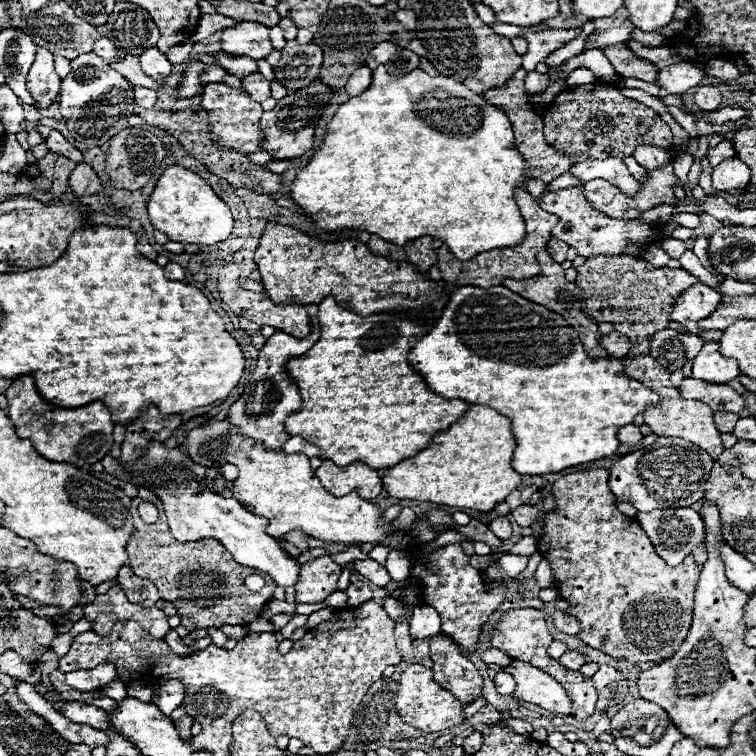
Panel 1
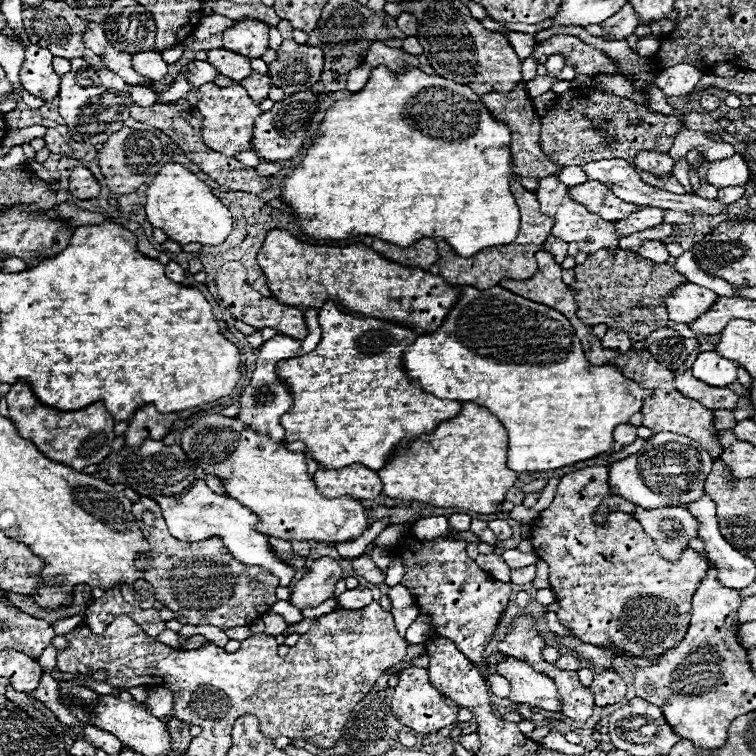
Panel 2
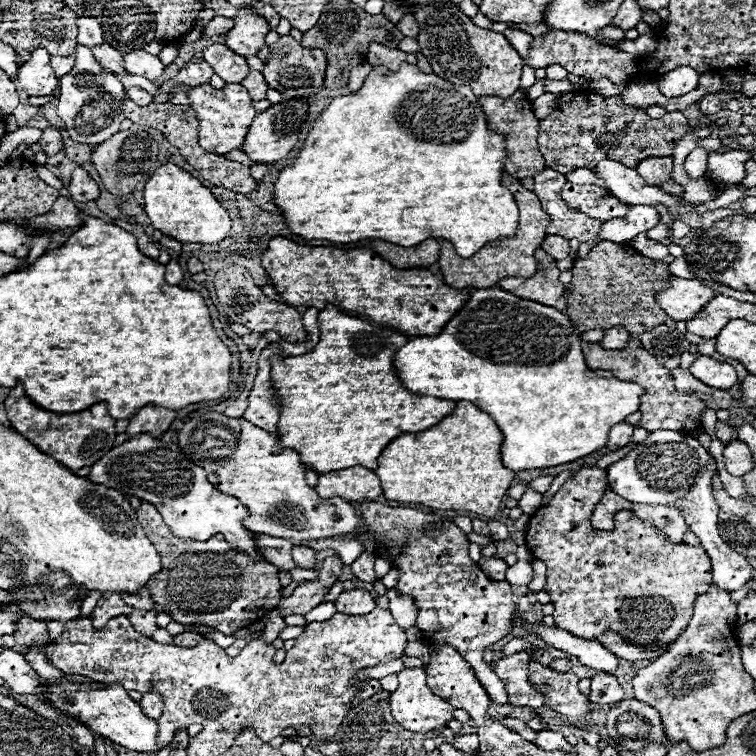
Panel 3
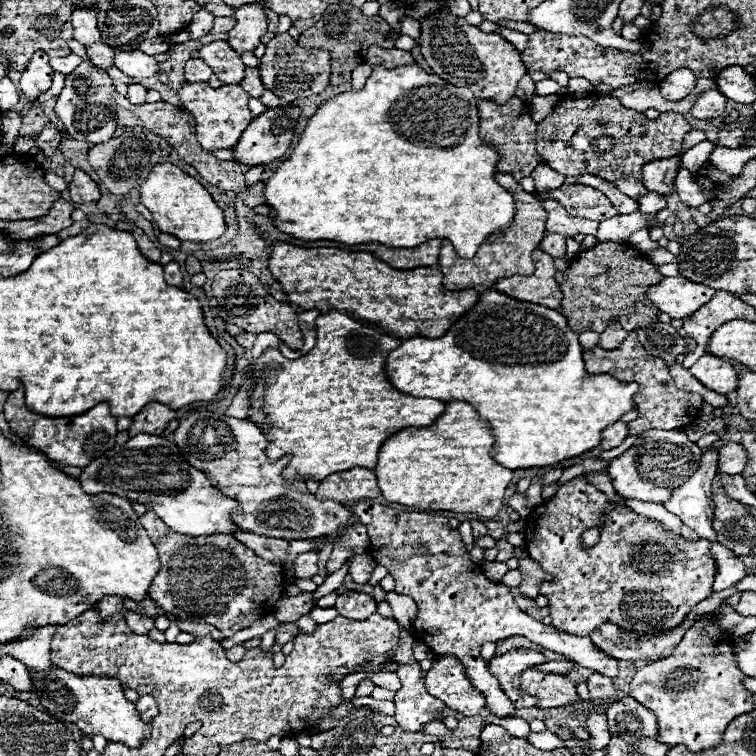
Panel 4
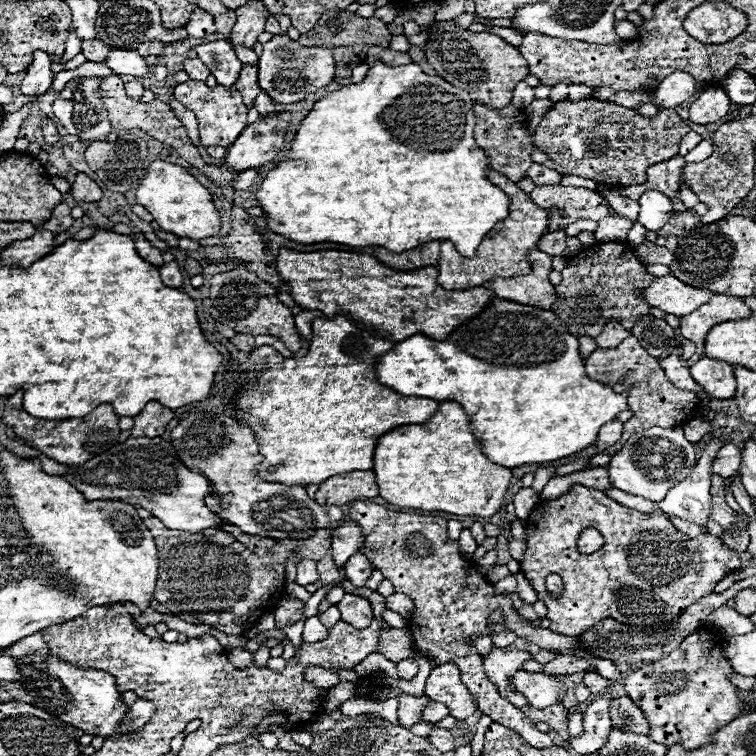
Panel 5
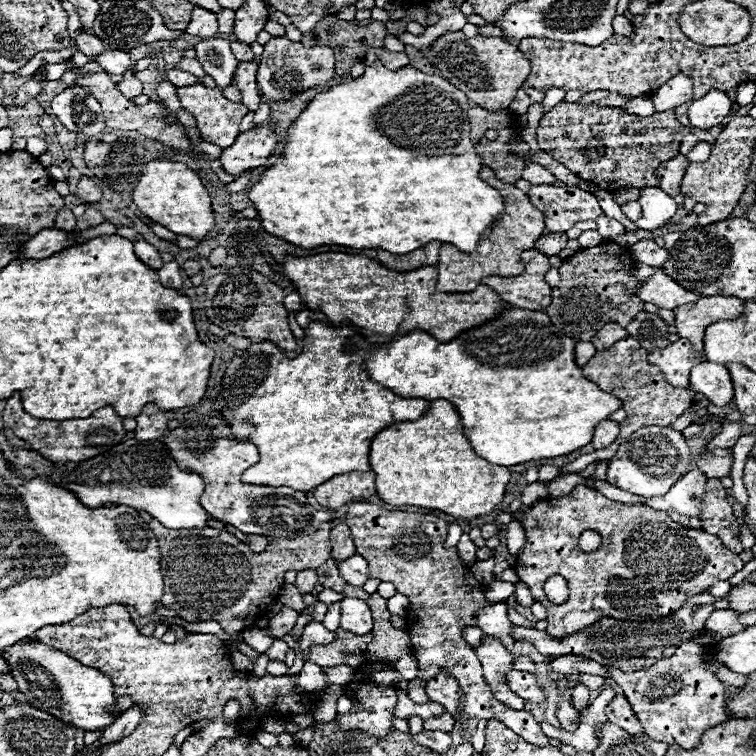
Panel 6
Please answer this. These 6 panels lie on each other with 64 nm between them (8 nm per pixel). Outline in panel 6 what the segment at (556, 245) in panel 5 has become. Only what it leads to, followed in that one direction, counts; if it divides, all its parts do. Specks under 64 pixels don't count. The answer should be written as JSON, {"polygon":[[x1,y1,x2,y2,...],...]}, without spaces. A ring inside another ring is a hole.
{"polygon":[[554,232,554,234,546,234,546,236,540,236,538,242,536,242,536,250,544,252,546,256,554,256,558,254,564,246,566,246,566,234,564,232]]}

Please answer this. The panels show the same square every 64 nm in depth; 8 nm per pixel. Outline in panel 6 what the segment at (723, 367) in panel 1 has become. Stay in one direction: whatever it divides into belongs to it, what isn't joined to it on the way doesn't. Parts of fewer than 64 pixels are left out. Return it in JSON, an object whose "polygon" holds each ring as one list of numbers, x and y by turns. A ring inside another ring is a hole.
{"polygon":[[702,362,694,366,690,374,690,386,694,392,704,394,716,406,726,406,728,402,732,402,734,396,728,368,716,362]]}

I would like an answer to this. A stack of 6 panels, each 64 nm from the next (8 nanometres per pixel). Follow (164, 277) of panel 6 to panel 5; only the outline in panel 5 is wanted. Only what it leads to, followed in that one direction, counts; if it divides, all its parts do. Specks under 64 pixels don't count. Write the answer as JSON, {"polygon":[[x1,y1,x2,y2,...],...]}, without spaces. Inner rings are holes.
{"polygon":[[168,262,168,264,160,266,160,274,162,274,162,282,166,286,174,286,174,288,182,286,182,274,180,274,180,268,176,262]]}

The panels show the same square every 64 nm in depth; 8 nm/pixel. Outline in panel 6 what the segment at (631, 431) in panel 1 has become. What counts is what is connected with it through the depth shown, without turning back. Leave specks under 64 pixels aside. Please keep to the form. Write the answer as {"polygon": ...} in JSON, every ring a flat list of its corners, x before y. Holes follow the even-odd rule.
{"polygon":[[606,420,606,422,600,422,598,428,594,430,594,438,592,438,592,444,594,448,606,448,608,444,612,444,618,436,618,424,612,422,612,420]]}

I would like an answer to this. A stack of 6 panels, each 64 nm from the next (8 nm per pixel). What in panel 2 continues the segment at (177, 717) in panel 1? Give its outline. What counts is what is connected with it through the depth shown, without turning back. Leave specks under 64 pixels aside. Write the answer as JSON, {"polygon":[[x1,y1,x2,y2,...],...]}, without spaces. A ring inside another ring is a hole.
{"polygon":[[170,718,168,722,168,728,170,728,170,734,172,734,172,742,174,742,174,748,178,752,184,752,192,740,192,736,188,734,190,730,190,724,182,724,178,718]]}

